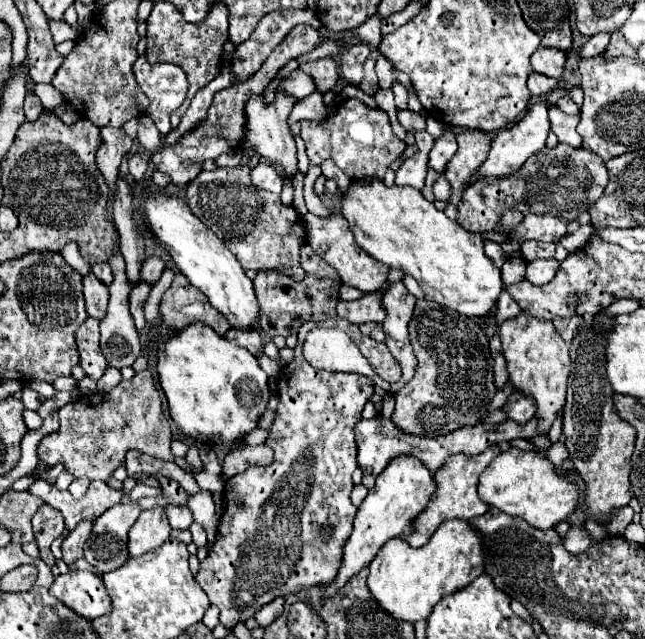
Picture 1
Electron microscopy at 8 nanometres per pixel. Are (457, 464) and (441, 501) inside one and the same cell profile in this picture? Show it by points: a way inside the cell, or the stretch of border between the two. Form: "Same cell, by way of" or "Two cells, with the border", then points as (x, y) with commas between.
Same cell, by way of (446, 481)

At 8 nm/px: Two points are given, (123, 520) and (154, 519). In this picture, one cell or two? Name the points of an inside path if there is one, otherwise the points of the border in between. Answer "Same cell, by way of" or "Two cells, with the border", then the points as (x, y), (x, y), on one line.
Two cells, with the border (129, 558), (127, 550), (129, 532), (132, 528), (132, 525), (136, 523), (138, 517), (140, 517), (143, 511)

